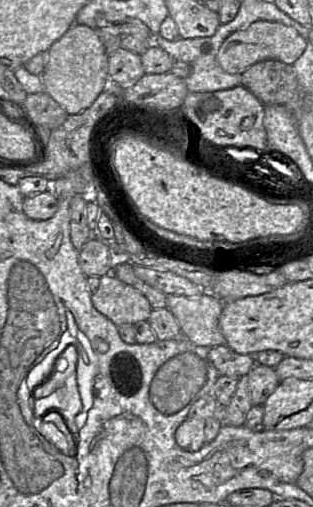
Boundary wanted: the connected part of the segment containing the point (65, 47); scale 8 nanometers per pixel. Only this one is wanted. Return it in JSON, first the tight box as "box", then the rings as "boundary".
{"box":[41,23,109,115],"boundary":[[[74,23],[47,51],[47,61],[41,79],[44,92],[68,115],[76,115],[89,108],[109,86],[108,55],[97,30]]]}

